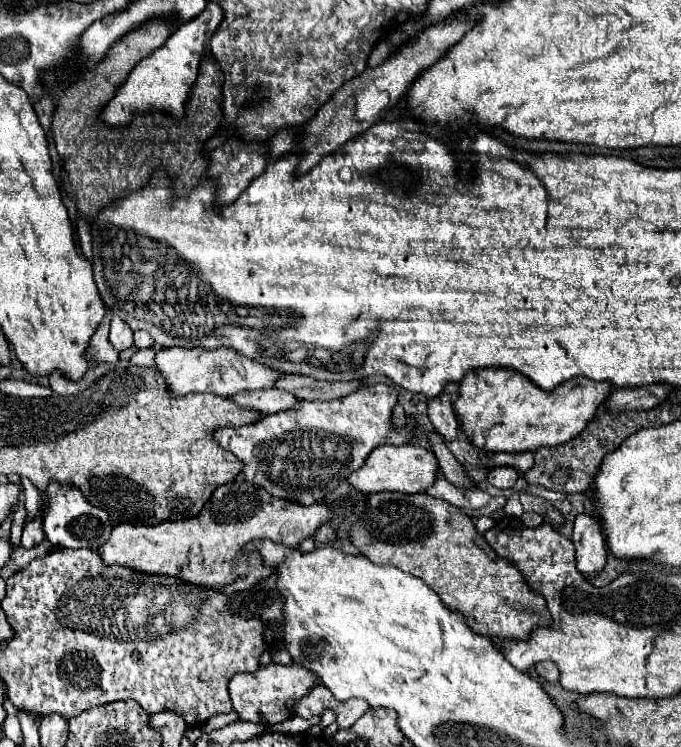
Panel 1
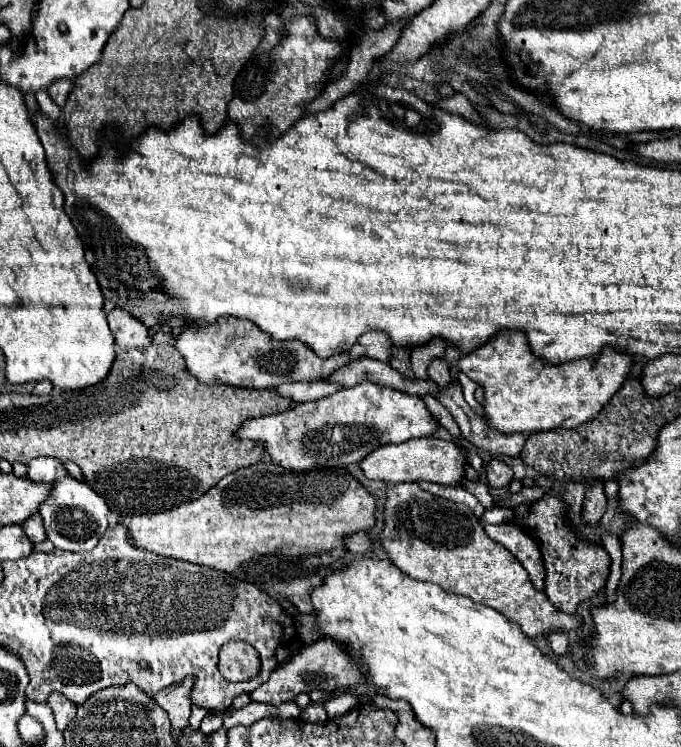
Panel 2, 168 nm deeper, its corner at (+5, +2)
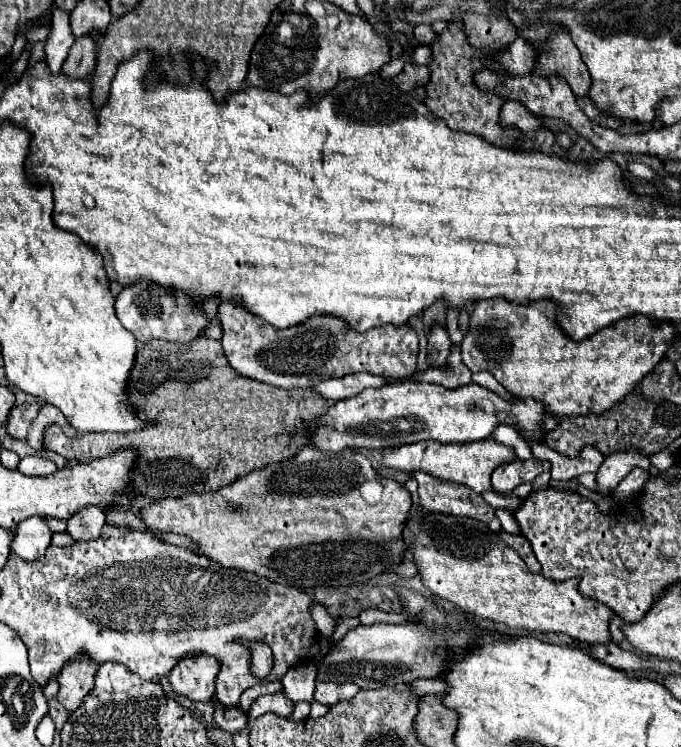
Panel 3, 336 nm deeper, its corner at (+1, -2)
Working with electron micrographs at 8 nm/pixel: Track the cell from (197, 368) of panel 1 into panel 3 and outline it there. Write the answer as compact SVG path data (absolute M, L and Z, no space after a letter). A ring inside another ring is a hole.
M229 302L219 306L217 318L223 330L221 346L229 366L245 378L277 388L309 388L317 384L317 380L341 378L349 372L369 372L393 380L411 378L415 374L419 350L417 334L409 326L393 328L387 324L357 336L357 332L349 332L339 320L309 320L281 332L251 312L245 312L245 308L237 308L237 304Z

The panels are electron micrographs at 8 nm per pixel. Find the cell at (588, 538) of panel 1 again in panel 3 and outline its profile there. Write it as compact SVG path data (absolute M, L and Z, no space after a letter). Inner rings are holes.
M633 450L633 452L615 452L613 456L605 458L605 462L595 472L595 478L597 478L597 494L611 496L613 490L617 488L617 484L635 466L639 466L643 470L649 468L649 460L641 460L641 456L637 456L637 450Z

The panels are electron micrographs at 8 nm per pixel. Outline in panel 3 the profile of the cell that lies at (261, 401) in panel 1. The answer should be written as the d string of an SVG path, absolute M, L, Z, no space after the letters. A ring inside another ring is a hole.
M359 372L359 374L349 374L343 378L333 378L333 380L323 380L319 384L315 384L313 388L325 398L325 400L345 400L351 396L361 394L365 388L379 388L381 384L385 384L385 378L381 376L369 376L367 372Z

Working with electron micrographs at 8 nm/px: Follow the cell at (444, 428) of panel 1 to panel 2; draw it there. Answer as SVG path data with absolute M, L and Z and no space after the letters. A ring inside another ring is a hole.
M433 358L431 364L427 366L427 376L429 376L437 386L441 386L441 388L443 388L445 384L449 384L451 374L449 374L447 362L445 362L443 358Z

